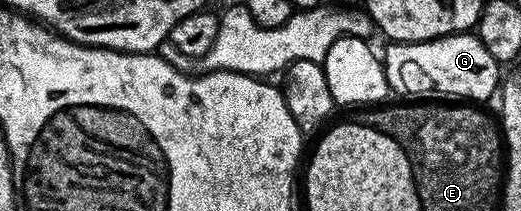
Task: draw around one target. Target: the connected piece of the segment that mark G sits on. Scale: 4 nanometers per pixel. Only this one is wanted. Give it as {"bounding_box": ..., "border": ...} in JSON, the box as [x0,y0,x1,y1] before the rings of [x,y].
{"bounding_box":[382,33,502,105],"border":[[[453,33],[421,43],[392,41],[387,46],[382,51],[382,62],[388,90],[393,96],[415,97],[420,101],[447,97],[452,101],[471,101],[476,105],[484,105],[492,94],[497,94],[501,86],[502,65],[490,57],[490,49],[482,45],[480,36],[475,33]]]}

